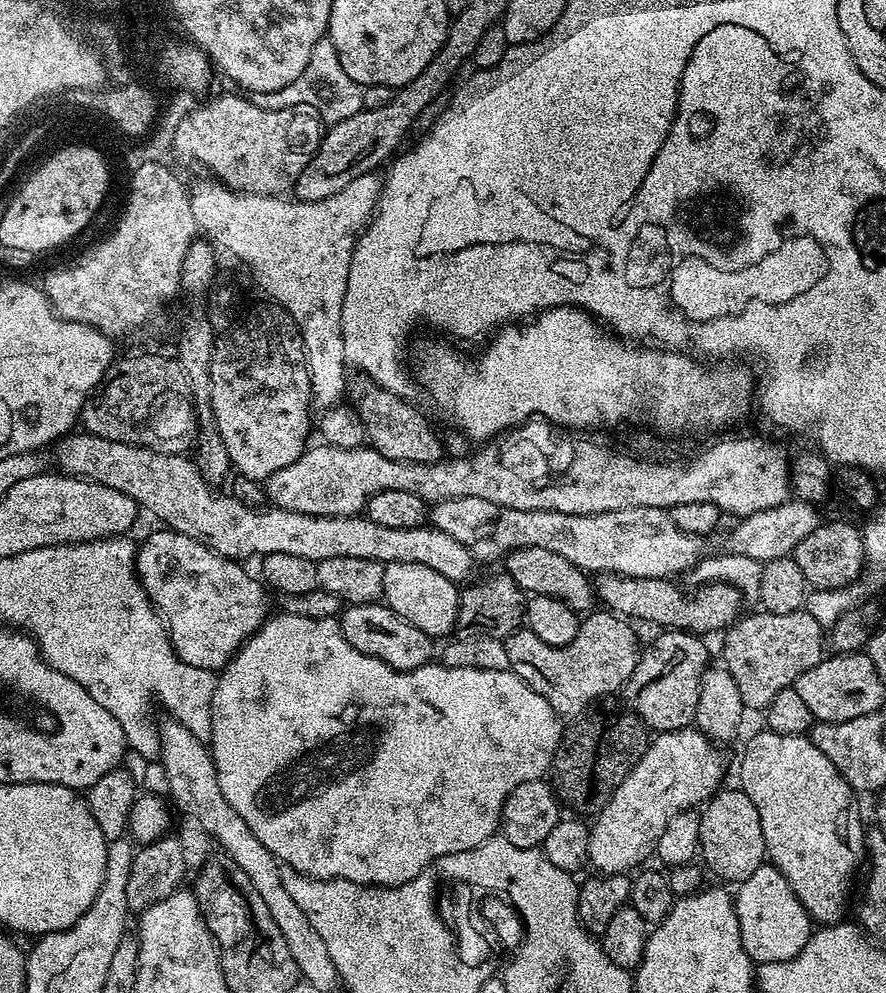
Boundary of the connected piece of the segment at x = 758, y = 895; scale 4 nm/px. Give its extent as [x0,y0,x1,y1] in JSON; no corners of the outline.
[734,862,814,965]

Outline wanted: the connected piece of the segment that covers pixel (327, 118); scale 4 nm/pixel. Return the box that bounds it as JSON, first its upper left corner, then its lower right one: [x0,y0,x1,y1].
[250,39,364,126]

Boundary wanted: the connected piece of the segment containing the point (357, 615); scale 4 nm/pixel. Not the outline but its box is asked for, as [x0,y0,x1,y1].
[340,602,433,672]

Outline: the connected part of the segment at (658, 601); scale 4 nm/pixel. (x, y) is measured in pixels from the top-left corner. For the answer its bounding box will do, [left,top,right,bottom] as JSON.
[594,574,742,634]

